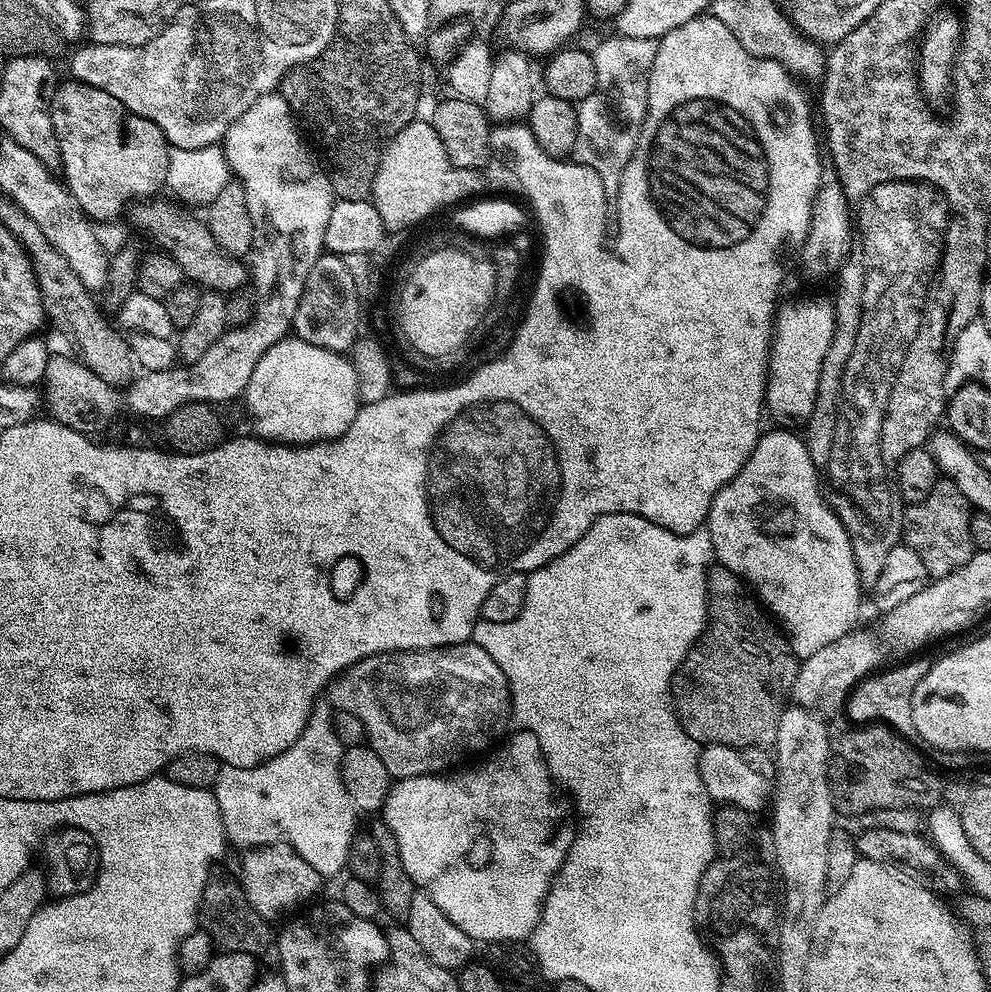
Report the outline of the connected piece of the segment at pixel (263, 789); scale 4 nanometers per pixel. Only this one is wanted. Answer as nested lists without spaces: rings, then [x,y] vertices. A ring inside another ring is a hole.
[[[321,698],[313,704],[298,742],[294,742],[294,746],[290,746],[282,755],[256,768],[221,767],[214,791],[227,843],[237,844],[243,850],[260,850],[273,842],[283,841],[324,878],[336,876],[340,871],[343,873],[352,837],[357,831],[358,817],[358,809],[353,806],[350,794],[346,794],[346,786],[340,777],[340,759],[345,751],[336,733],[334,709],[327,699]]]

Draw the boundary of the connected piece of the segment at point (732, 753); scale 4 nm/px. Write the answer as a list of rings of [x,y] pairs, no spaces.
[[[709,744],[699,753],[698,767],[702,786],[713,801],[724,806],[743,808],[749,814],[755,814],[767,798],[769,801],[774,790],[776,766],[773,757],[762,748],[731,748],[725,744]]]

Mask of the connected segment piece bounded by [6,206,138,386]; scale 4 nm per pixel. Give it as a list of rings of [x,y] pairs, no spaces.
[[[12,206],[9,209],[6,227],[8,233],[14,236],[24,249],[32,266],[32,278],[40,291],[45,317],[60,324],[62,331],[72,335],[73,342],[80,347],[82,363],[94,374],[98,374],[98,378],[113,386],[131,385],[138,365],[133,359],[129,341],[124,338],[122,340],[104,321],[97,297],[82,284],[82,280],[70,268],[69,262],[66,262],[66,258],[51,248],[38,226],[26,214],[20,212],[19,208]]]

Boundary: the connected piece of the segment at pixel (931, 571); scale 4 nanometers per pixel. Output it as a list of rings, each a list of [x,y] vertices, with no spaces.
[[[947,478],[937,480],[934,490],[925,500],[904,508],[903,543],[910,545],[918,558],[922,558],[922,566],[926,566],[929,577],[950,574],[972,557],[970,518],[973,511],[966,494],[962,494],[953,480]]]

